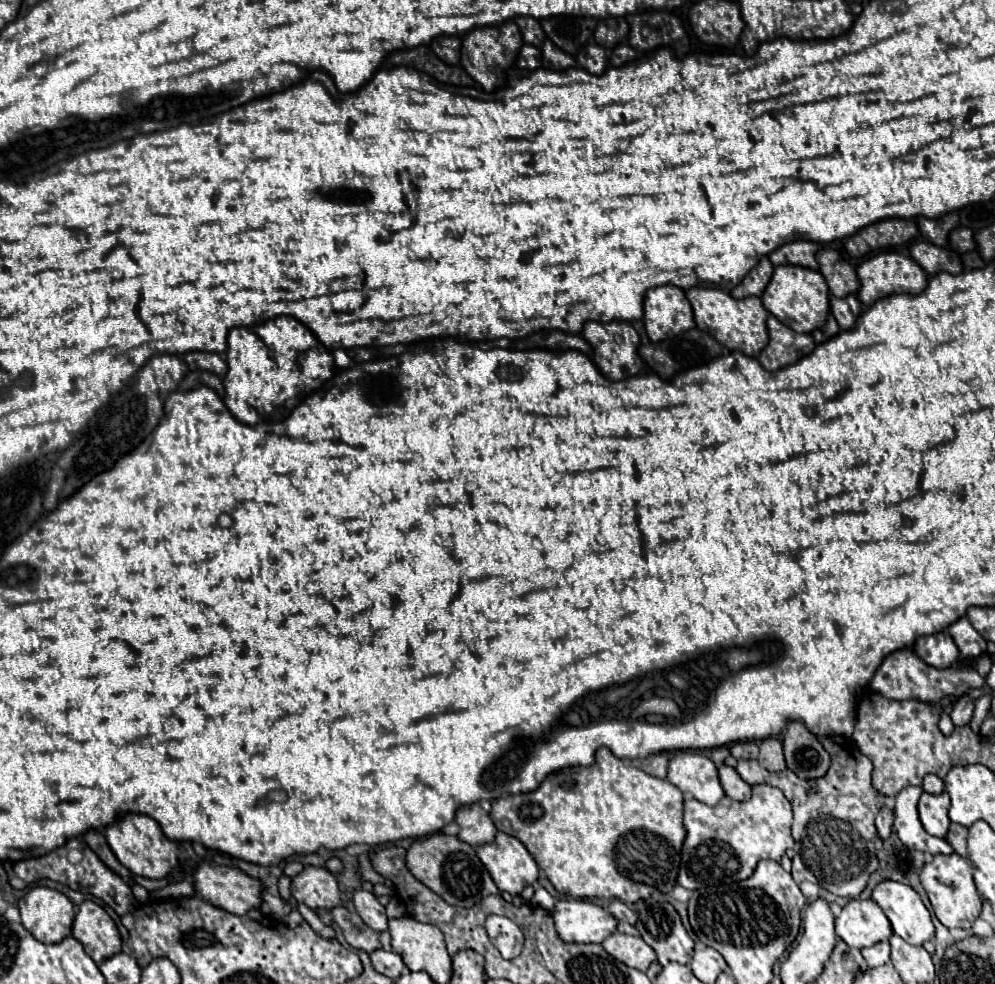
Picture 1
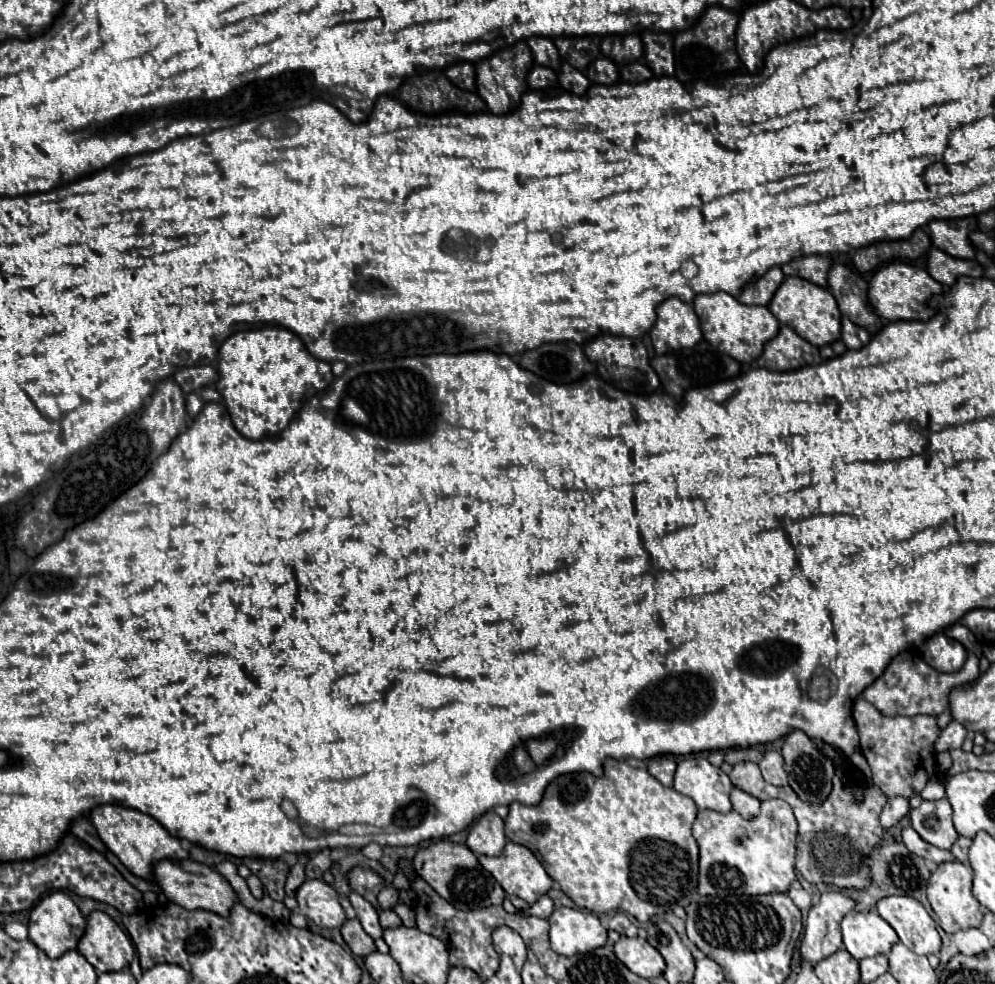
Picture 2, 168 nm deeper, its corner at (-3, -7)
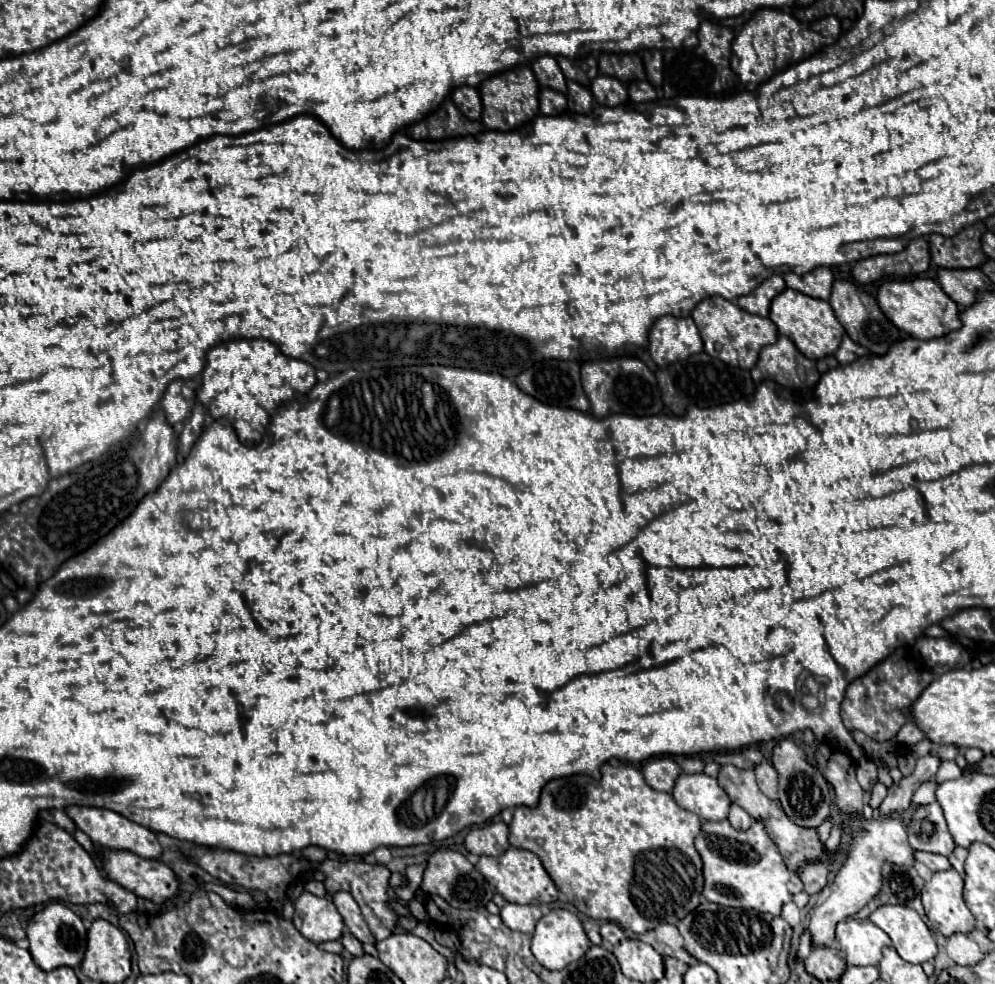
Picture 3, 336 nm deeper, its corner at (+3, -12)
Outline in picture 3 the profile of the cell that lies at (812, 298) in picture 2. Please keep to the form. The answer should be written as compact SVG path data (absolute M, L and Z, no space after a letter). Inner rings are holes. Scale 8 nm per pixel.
M786 288L780 296L776 296L776 300L772 300L768 318L776 324L778 334L790 338L796 344L798 352L802 352L810 360L820 360L824 356L836 354L844 336L844 328L836 320L832 306L826 300L818 300L790 288Z

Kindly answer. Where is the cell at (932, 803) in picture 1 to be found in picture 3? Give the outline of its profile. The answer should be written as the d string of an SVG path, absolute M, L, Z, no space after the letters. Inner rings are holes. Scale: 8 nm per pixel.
M936 802L916 808L908 824L908 840L914 850L934 852L942 856L950 856L956 846L946 828L942 808Z

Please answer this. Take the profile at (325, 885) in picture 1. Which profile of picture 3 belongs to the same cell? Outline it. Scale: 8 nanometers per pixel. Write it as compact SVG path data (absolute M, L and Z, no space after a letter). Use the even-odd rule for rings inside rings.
M304 892L294 902L294 926L298 932L312 940L314 944L326 940L340 940L344 930L344 920L338 914L336 906L328 898L318 898L310 892Z

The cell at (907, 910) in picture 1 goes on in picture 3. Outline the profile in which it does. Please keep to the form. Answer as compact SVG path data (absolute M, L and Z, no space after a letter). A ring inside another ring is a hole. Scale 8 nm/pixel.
M880 906L872 912L870 920L890 936L896 952L904 960L912 964L934 960L938 952L934 934L916 910L908 906Z

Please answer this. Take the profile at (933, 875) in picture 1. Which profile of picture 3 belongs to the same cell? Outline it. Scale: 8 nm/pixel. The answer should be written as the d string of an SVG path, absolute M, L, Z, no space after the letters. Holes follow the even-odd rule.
M954 868L936 872L924 884L922 904L934 932L942 936L952 936L956 932L968 934L974 930L976 920L964 904L962 888L962 876Z

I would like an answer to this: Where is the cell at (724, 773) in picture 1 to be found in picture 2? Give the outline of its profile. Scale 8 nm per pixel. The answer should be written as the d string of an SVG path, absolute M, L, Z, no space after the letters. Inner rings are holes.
M734 787L730 793L730 801L732 801L732 809L736 813L740 813L744 819L752 819L754 815L758 815L760 811L760 801L748 793L744 793L742 789Z

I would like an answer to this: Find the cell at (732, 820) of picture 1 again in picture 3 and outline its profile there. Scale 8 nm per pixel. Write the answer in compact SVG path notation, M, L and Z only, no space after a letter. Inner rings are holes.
M728 820L704 822L702 832L696 838L696 850L704 862L704 898L720 906L778 916L782 906L804 888L800 878L784 864L784 858L760 822L754 822L746 832L734 830Z

